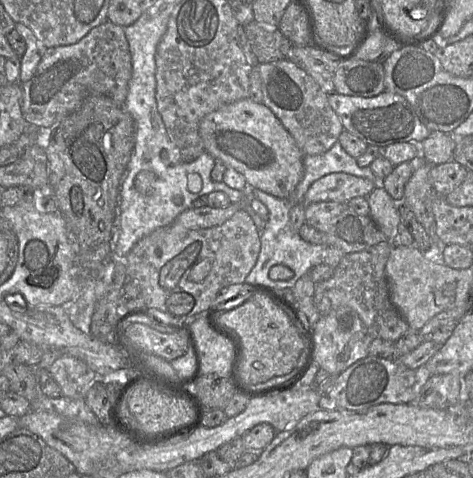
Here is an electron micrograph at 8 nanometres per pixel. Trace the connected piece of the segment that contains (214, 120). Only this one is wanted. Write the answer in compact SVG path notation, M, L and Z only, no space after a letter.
M245 98L223 105L200 121L198 131L205 151L243 174L249 186L281 199L293 199L293 193L304 175L305 156L280 120L262 102L255 103Z

